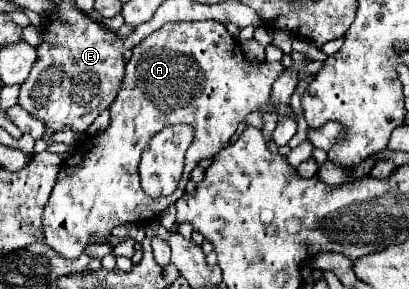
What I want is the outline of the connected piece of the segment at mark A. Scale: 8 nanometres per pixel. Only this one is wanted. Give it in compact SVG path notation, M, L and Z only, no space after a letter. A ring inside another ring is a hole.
M206 20L206 22L180 22L180 24L164 24L160 30L152 32L144 38L134 50L132 58L126 64L126 76L114 106L110 108L110 126L96 134L90 142L84 140L74 148L74 154L62 164L56 186L50 194L50 200L44 208L44 236L46 244L54 248L64 258L78 258L88 246L90 236L96 238L98 244L106 242L112 234L114 226L130 224L130 222L148 222L164 212L170 204L174 204L186 190L186 182L190 180L190 172L202 158L216 156L232 138L238 124L250 114L264 110L270 104L272 84L284 72L280 62L272 64L252 64L244 58L240 44L230 38L224 24ZM168 124L188 124L194 128L194 139L185 154L185 165L182 180L174 194L152 198L144 194L138 178L138 162L142 150L148 146L150 138L158 134Z

